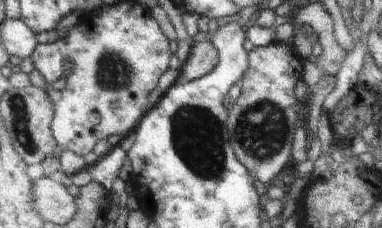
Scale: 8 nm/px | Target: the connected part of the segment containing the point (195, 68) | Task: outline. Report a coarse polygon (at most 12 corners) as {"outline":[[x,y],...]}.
{"outline":[[209,39],[193,42],[180,67],[182,81],[195,81],[217,63]]}

